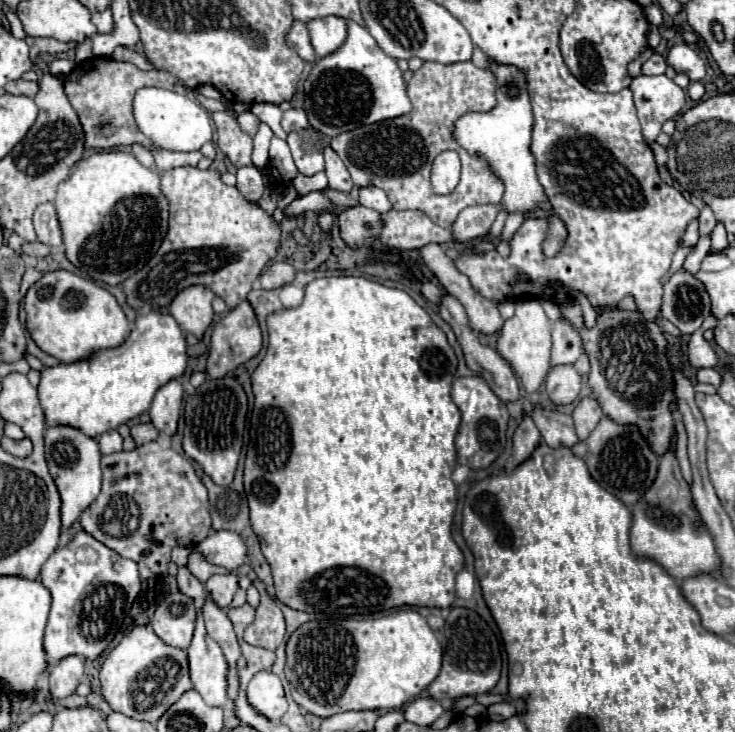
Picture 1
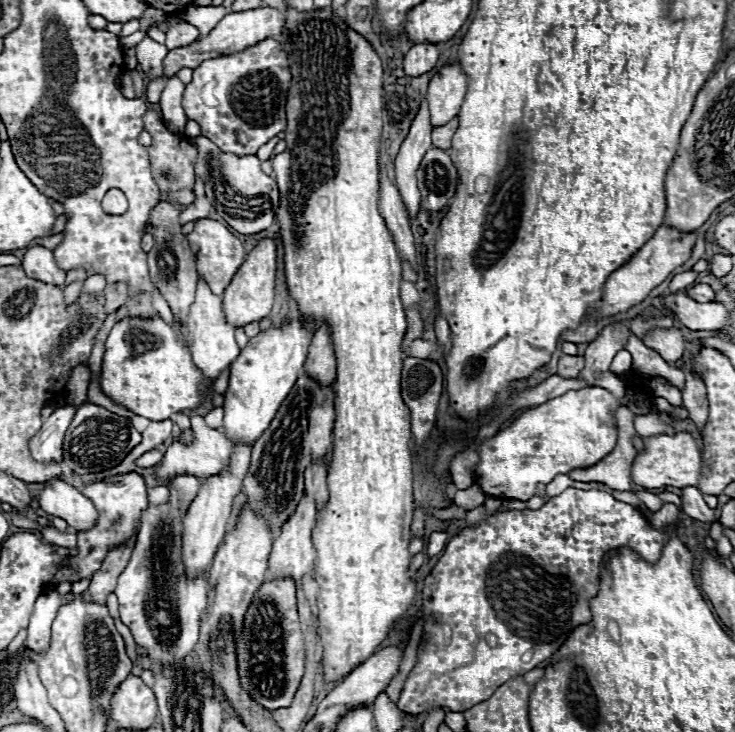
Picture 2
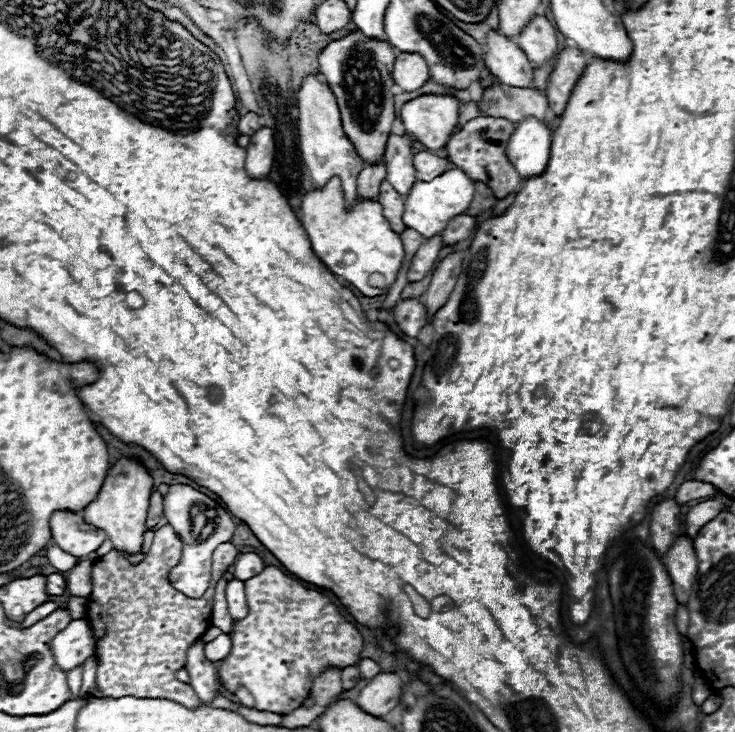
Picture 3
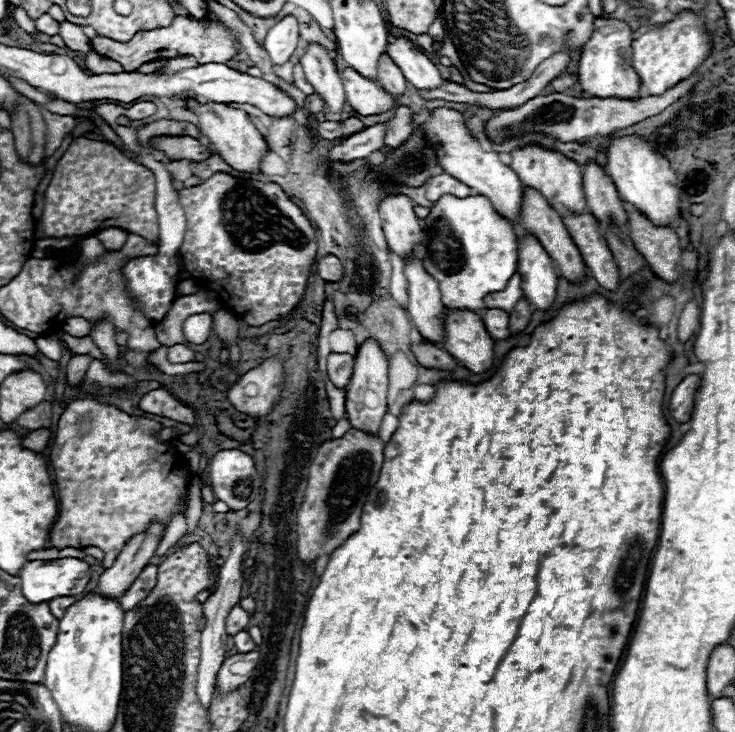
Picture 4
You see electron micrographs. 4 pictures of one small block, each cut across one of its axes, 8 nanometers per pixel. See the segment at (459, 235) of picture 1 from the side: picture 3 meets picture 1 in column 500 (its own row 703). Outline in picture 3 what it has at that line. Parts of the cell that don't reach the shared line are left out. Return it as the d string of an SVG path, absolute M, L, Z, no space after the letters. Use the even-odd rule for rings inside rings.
M196 640L196 644L192 644L192 648L188 648L184 668L190 672L190 686L196 690L200 700L210 704L214 698L214 692L220 690L220 684L216 678L216 668L204 656L202 640Z

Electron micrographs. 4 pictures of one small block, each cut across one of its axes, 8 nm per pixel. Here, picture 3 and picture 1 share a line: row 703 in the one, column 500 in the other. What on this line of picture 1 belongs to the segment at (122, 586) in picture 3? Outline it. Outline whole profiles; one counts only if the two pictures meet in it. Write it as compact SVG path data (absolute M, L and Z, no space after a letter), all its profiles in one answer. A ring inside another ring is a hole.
M424 62L408 82L412 100L412 116L398 116L380 124L362 126L332 138L332 150L340 156L358 188L382 188L396 210L422 210L438 226L452 226L458 214L476 204L498 204L504 194L504 182L488 168L488 164L468 154L454 138L454 124L466 112L490 112L496 106L496 78L492 72L476 68L472 62L440 64ZM454 150L462 160L462 178L454 194L436 196L430 192L430 164L444 152Z

